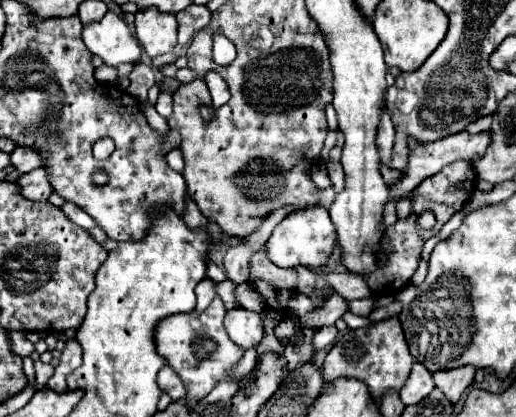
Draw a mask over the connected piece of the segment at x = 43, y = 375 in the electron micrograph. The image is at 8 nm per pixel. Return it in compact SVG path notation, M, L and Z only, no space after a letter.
M40 359L34 361L34 367L36 367L36 379L34 379L34 389L44 389L46 387L46 381L52 377L52 371L54 371L54 365L52 363L42 363Z

